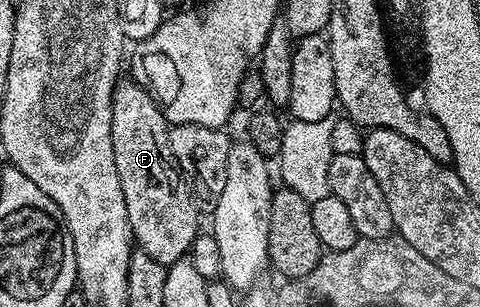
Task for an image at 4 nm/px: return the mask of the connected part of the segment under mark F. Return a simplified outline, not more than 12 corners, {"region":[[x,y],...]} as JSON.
{"region":[[118,79],[111,146],[133,242],[166,266],[199,231],[169,121]]}

